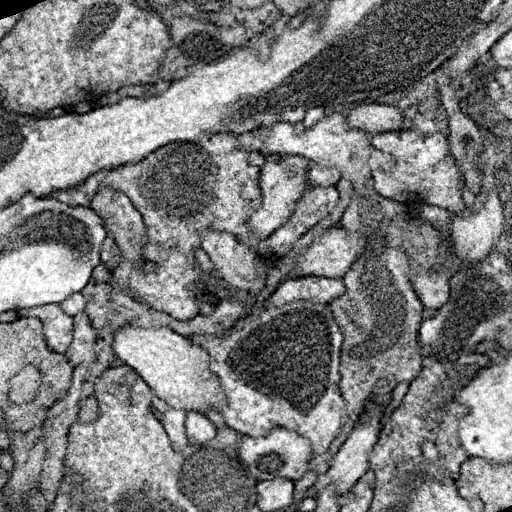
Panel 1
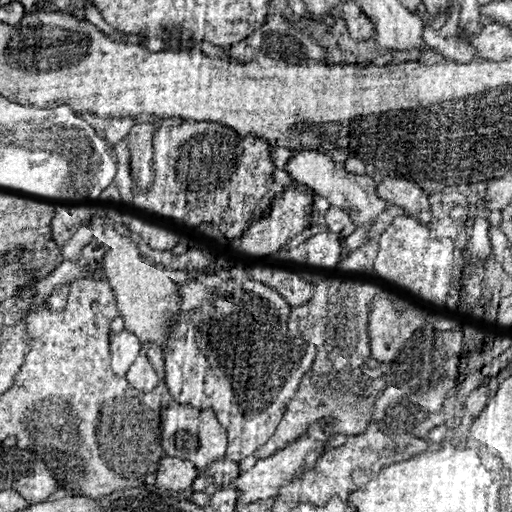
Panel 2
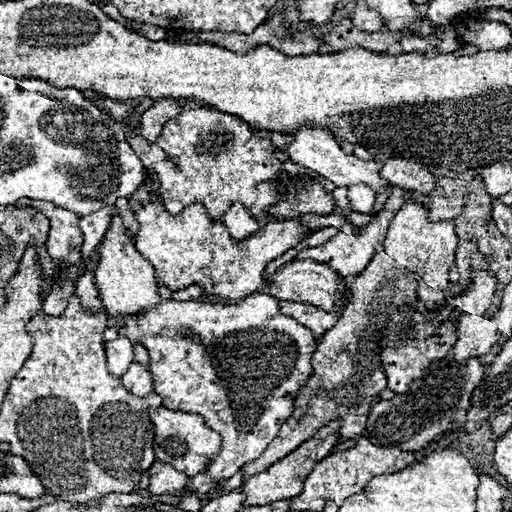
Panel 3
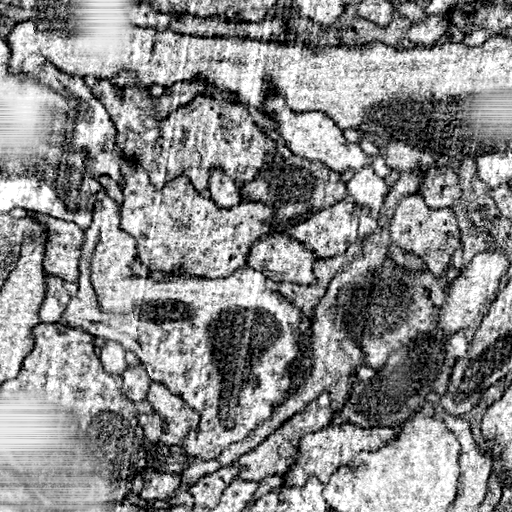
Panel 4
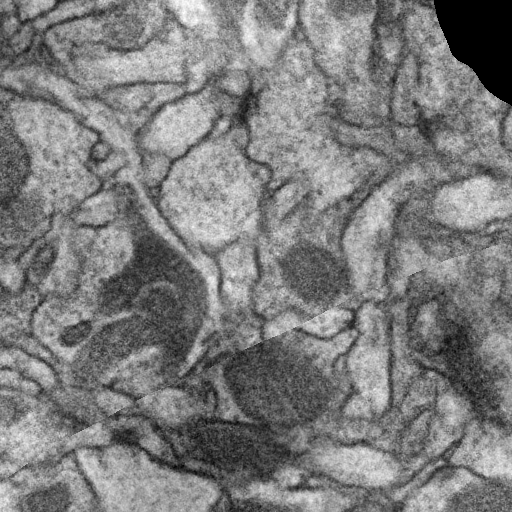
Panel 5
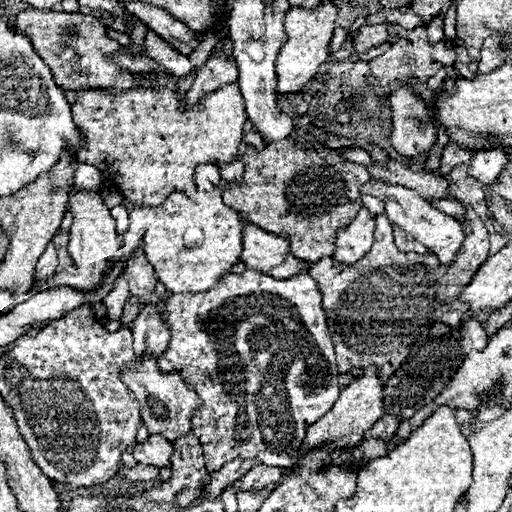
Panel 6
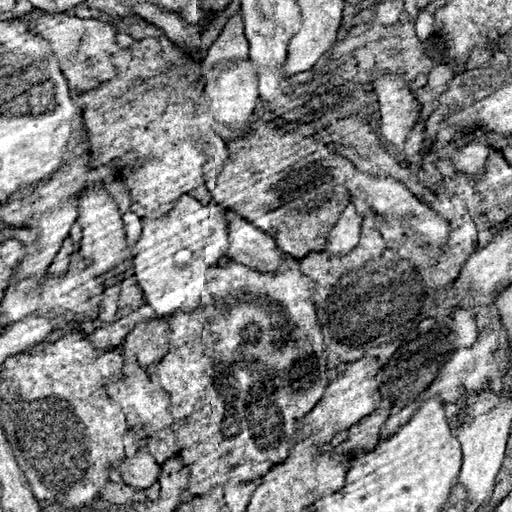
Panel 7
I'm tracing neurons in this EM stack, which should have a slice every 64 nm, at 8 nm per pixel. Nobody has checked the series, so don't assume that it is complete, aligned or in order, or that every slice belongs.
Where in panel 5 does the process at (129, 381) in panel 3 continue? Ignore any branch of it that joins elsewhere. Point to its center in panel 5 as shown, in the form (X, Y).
(100, 209)

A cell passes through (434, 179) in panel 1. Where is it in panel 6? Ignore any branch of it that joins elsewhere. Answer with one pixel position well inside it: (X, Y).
(407, 211)

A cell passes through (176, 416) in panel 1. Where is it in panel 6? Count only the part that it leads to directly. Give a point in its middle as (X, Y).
(115, 302)

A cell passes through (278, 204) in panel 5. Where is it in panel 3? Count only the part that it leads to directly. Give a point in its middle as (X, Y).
(241, 224)

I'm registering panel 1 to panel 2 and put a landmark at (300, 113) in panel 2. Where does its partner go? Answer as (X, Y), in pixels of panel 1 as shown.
(241, 97)

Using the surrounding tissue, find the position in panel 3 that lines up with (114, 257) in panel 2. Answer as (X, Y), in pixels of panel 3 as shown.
(107, 273)

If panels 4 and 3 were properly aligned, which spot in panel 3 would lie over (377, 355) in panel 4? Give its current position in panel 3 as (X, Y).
(393, 377)

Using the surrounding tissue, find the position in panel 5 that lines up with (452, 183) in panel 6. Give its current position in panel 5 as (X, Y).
(420, 375)

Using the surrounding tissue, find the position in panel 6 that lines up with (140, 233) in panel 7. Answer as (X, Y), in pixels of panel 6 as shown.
(128, 228)

